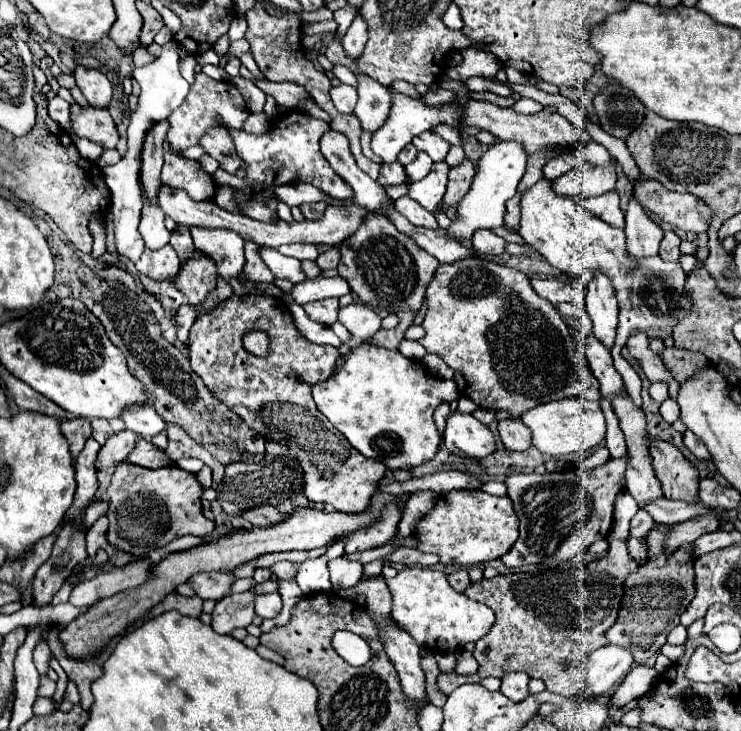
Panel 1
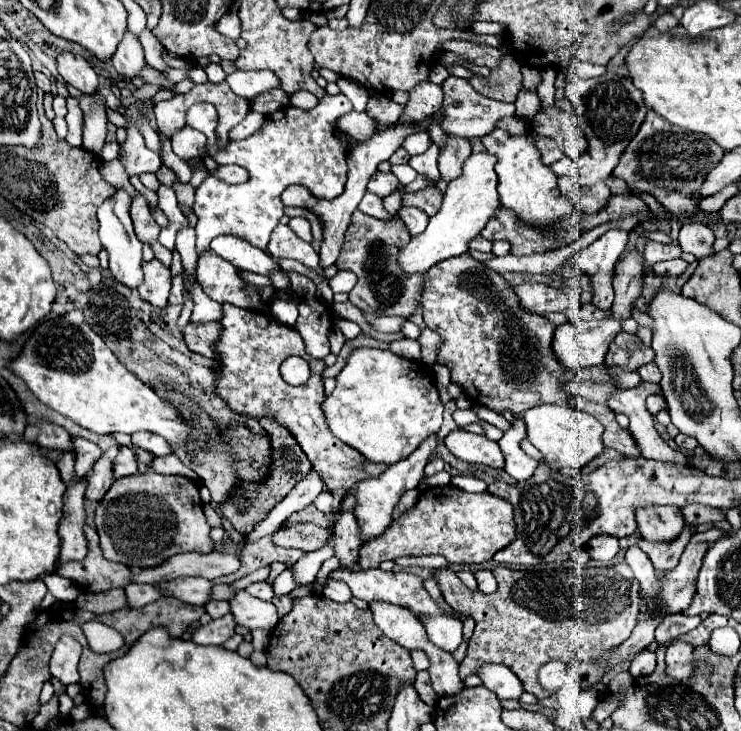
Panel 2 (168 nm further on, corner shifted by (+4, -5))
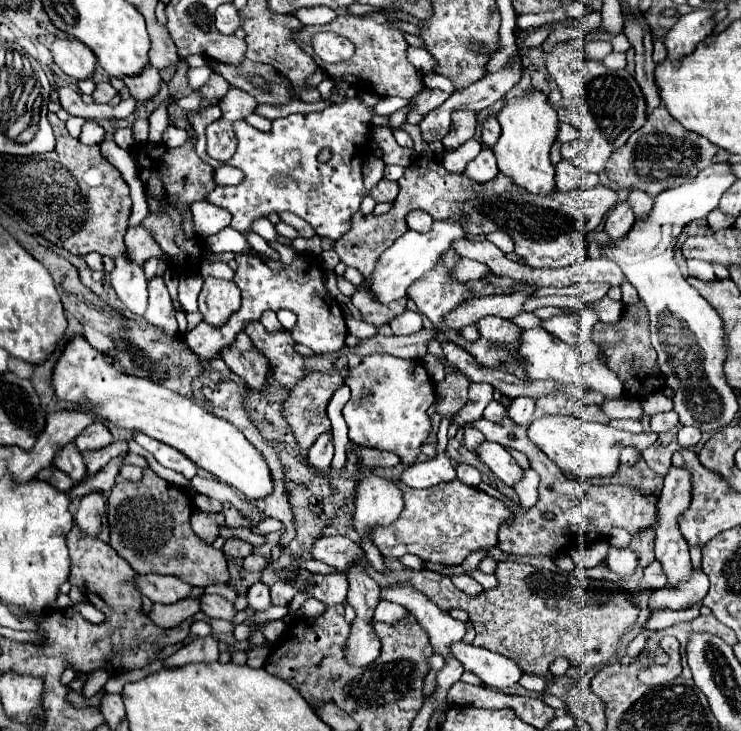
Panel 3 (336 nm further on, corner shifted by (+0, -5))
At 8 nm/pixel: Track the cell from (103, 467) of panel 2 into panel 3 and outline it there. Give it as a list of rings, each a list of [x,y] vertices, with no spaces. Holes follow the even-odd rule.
[[[89,492],[87,496],[81,498],[77,514],[75,514],[75,522],[77,526],[89,534],[89,536],[97,536],[101,530],[101,518],[105,514],[105,496],[103,492]]]

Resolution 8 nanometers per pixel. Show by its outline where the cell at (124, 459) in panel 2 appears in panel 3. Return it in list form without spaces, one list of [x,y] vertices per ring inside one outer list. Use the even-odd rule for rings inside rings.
[[[125,454],[113,458],[103,470],[99,470],[99,474],[89,476],[89,478],[83,480],[79,486],[73,486],[69,494],[75,496],[75,498],[85,496],[85,494],[89,494],[89,492],[93,492],[93,490],[101,490],[101,492],[107,494],[107,492],[111,490],[111,486],[115,486],[115,482],[117,482],[117,476],[119,476],[119,468],[121,468],[121,464],[123,464],[123,458],[125,458]]]

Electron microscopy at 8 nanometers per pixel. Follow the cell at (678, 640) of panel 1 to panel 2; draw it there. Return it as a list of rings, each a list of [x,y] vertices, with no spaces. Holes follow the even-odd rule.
[[[671,614],[671,616],[665,616],[661,620],[661,624],[657,626],[655,630],[655,640],[659,644],[665,644],[665,642],[671,642],[683,634],[687,634],[691,628],[695,628],[697,624],[701,622],[699,616],[685,616],[685,614]]]

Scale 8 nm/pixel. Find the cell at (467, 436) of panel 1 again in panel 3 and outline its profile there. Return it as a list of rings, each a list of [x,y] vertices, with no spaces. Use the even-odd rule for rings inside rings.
[[[481,442],[475,448],[475,454],[479,456],[479,460],[483,464],[487,464],[491,468],[491,472],[501,478],[507,486],[515,486],[517,478],[521,478],[521,468],[519,464],[513,460],[513,456],[507,452],[505,446],[497,444],[497,442]]]

